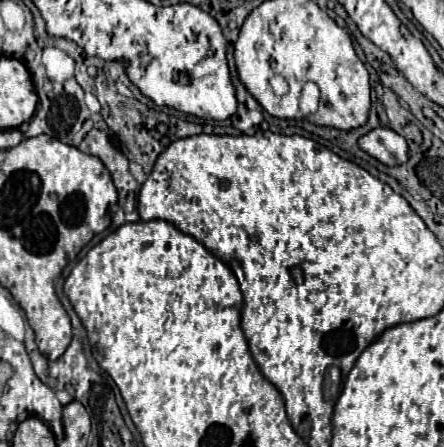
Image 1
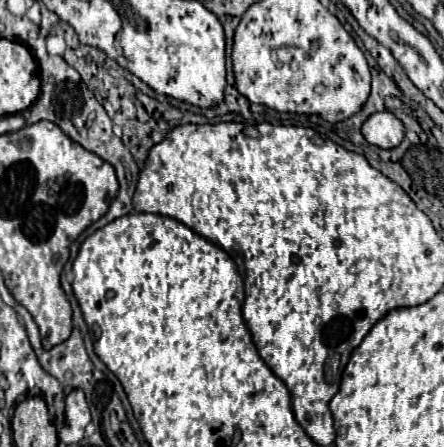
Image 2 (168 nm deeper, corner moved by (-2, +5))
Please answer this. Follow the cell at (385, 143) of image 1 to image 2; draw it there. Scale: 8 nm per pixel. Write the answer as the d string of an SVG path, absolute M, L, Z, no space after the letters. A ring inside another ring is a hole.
M388 111L370 115L362 125L362 135L368 143L380 149L394 149L404 139L404 125Z

